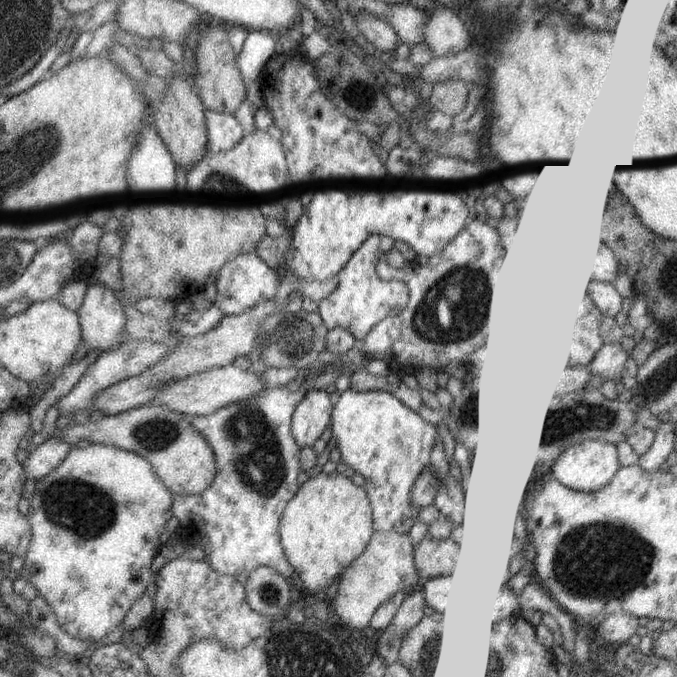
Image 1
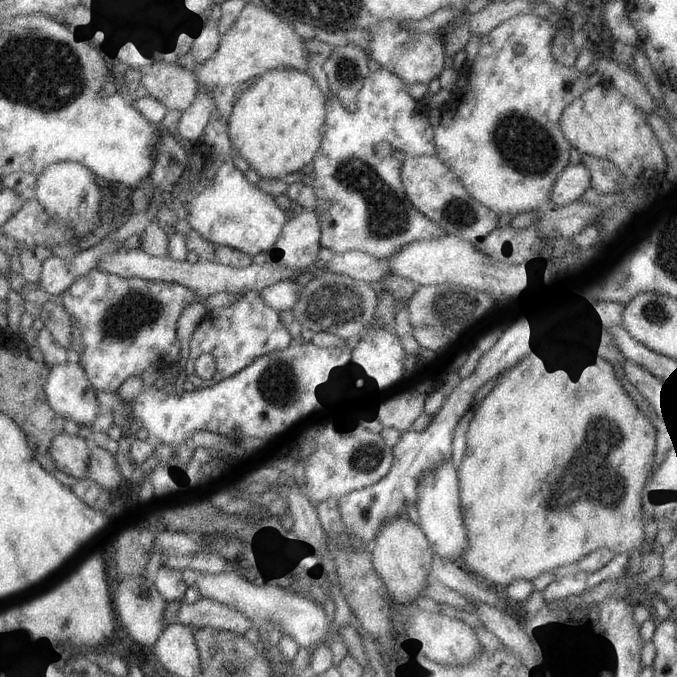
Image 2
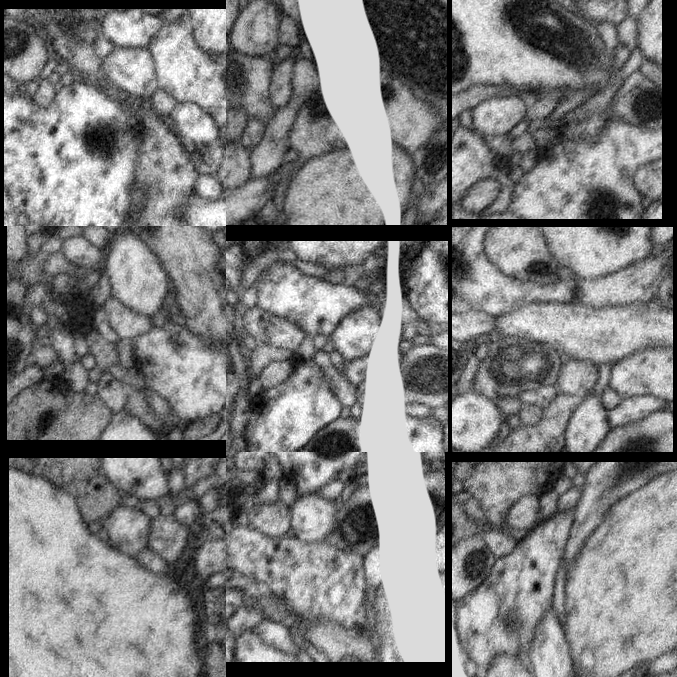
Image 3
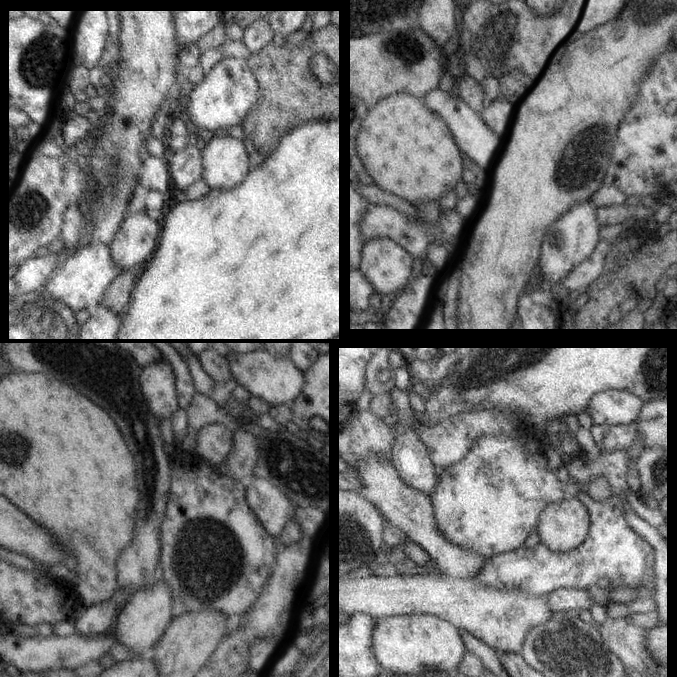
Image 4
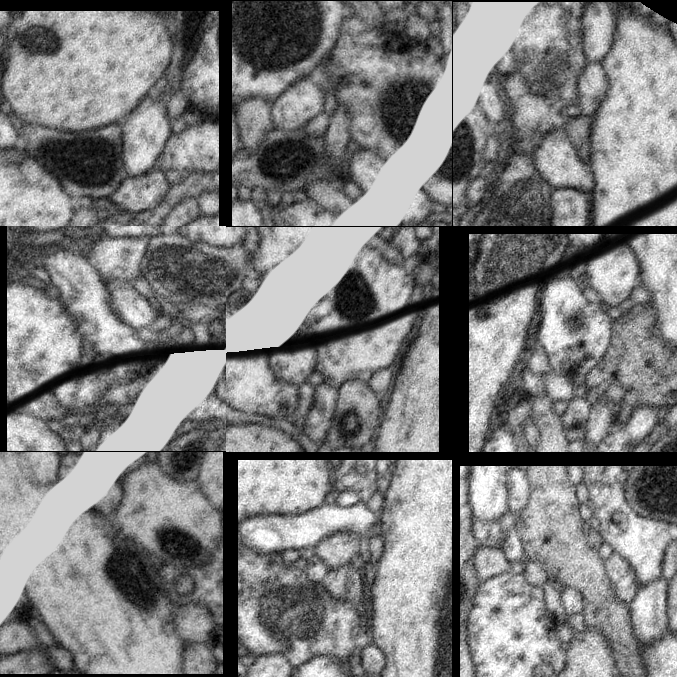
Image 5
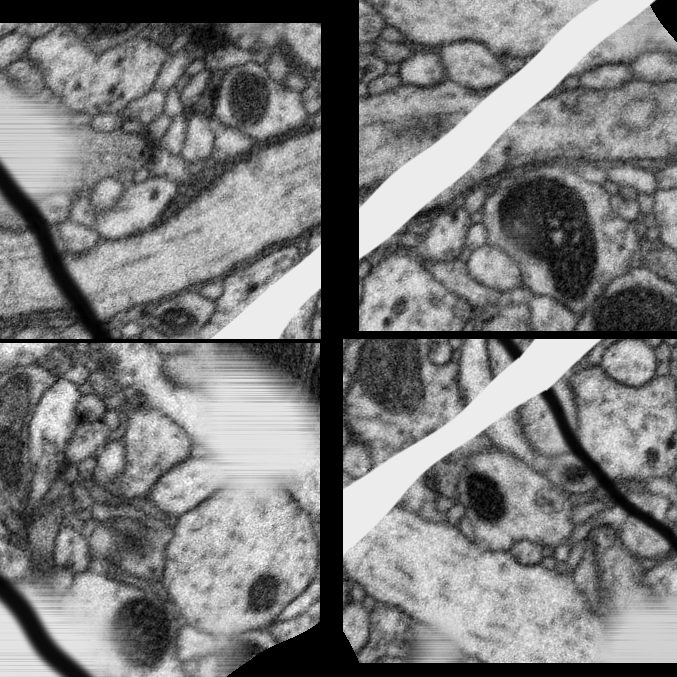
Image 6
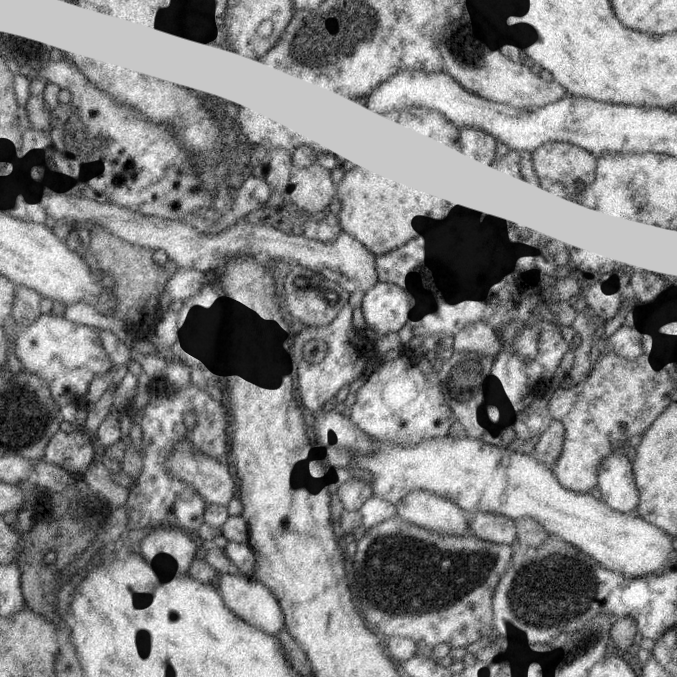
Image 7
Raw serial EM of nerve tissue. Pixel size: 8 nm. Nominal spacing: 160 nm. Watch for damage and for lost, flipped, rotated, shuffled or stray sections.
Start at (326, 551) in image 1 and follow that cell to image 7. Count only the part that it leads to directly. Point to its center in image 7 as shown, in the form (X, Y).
(385, 203)

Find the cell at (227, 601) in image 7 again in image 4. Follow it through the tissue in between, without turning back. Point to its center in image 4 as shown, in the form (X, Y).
(84, 280)

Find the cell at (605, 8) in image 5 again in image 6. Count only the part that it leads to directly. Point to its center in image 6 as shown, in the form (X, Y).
(655, 67)

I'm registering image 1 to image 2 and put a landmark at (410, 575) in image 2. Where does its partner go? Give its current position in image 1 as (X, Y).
(157, 64)

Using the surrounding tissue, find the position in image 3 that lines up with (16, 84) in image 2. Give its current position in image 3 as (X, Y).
(82, 154)

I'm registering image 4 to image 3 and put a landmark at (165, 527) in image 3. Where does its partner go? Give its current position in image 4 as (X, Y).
(200, 144)

